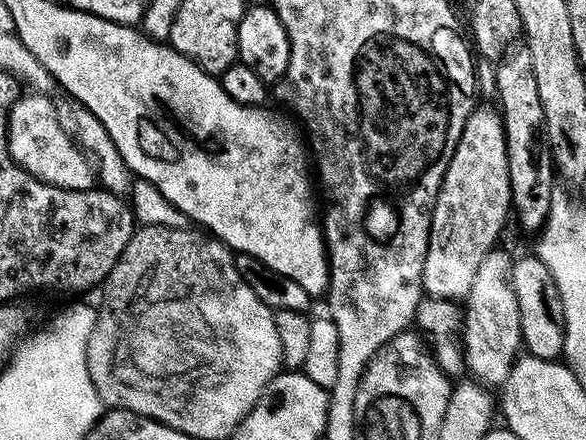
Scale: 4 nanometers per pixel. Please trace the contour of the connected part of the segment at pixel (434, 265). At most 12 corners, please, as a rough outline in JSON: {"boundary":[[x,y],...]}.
{"boundary":[[474,108],[431,215],[422,290],[460,302],[511,213],[505,125]]}

